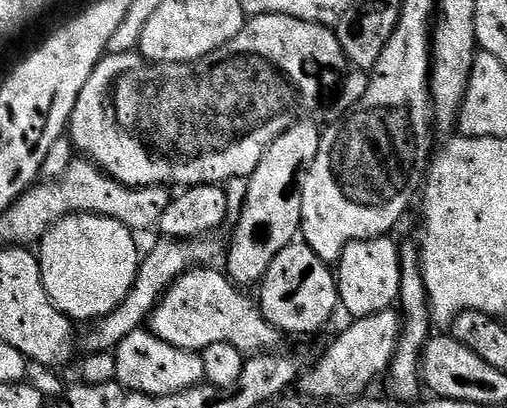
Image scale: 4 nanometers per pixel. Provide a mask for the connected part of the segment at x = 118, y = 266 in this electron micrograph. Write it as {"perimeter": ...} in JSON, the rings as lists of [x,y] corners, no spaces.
{"perimeter":[[[96,213],[60,217],[37,245],[43,286],[54,305],[65,316],[87,323],[115,310],[129,295],[139,273],[141,249],[139,253],[135,237],[117,219],[98,217]]]}

